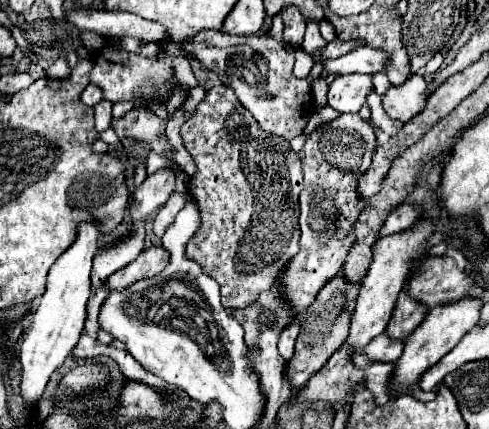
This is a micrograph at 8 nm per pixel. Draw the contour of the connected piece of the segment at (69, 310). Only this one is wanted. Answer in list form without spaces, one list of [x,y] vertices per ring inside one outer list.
[[[85,222],[79,226],[79,236],[75,244],[65,250],[59,260],[51,266],[51,274],[47,276],[47,290],[37,306],[37,310],[31,314],[31,322],[27,326],[27,332],[21,342],[21,364],[23,364],[23,380],[21,380],[21,394],[23,400],[29,402],[29,410],[35,402],[39,402],[49,376],[65,362],[67,354],[77,346],[79,336],[85,328],[87,318],[87,298],[91,288],[91,262],[97,252],[97,238],[99,238],[99,226]]]

